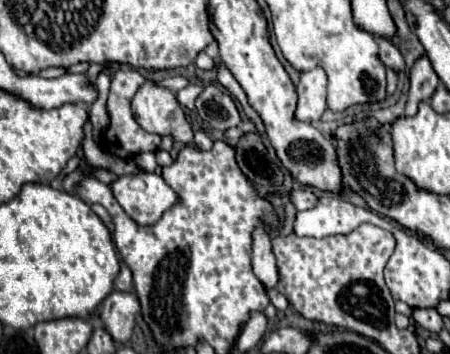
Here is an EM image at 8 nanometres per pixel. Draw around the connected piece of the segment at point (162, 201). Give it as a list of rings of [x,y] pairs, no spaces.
[[[157,174],[121,176],[111,184],[121,208],[141,226],[155,224],[165,210],[179,202],[177,192]]]

